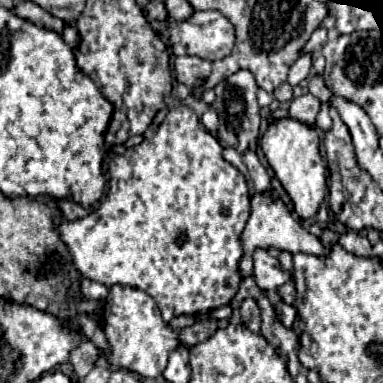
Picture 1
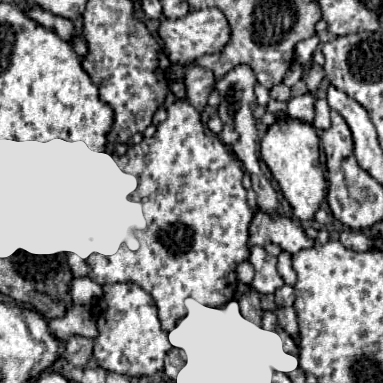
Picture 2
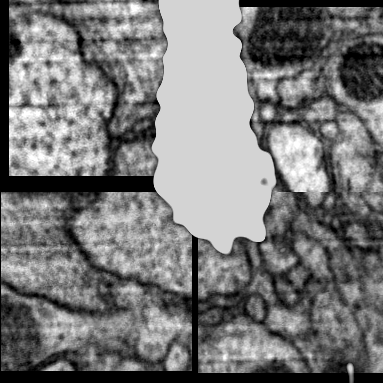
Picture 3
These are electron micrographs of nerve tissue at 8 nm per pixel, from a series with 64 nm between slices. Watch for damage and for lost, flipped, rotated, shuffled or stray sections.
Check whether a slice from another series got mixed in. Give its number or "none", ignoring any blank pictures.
none

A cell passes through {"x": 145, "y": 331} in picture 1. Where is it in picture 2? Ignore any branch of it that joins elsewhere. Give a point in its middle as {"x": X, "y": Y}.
{"x": 129, "y": 340}

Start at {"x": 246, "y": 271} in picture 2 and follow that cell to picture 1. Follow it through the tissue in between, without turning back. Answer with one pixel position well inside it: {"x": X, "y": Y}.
{"x": 271, "y": 224}

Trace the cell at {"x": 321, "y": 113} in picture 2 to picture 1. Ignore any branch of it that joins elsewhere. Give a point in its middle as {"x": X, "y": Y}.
{"x": 324, "y": 122}

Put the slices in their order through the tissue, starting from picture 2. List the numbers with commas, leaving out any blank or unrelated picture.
2, 1, 3

